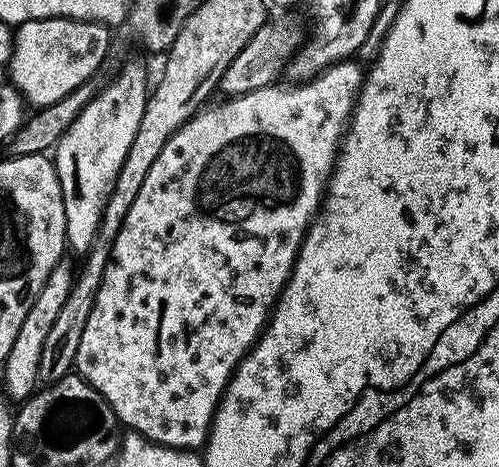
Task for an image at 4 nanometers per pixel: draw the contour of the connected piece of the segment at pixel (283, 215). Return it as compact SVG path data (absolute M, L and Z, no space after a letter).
M352 59L339 61L306 82L288 83L285 89L276 83L267 89L220 99L224 101L201 108L183 127L174 131L174 135L170 135L166 147L162 147L158 159L154 159L150 171L146 171L146 179L134 203L130 203L130 211L126 211L126 219L112 244L112 254L94 299L94 311L90 311L90 319L86 319L86 328L82 330L82 339L78 342L74 366L75 372L95 387L106 403L110 403L121 426L133 433L141 433L147 440L156 441L159 445L169 445L171 449L200 451L208 444L208 432L212 430L216 406L220 404L224 389L240 361L252 351L264 332L264 326L280 299L280 292L292 278L292 268L308 227L319 213L326 196L328 178L336 168L340 142L344 140L348 122L352 119L352 108L364 83L365 70L359 69L356 63Z

